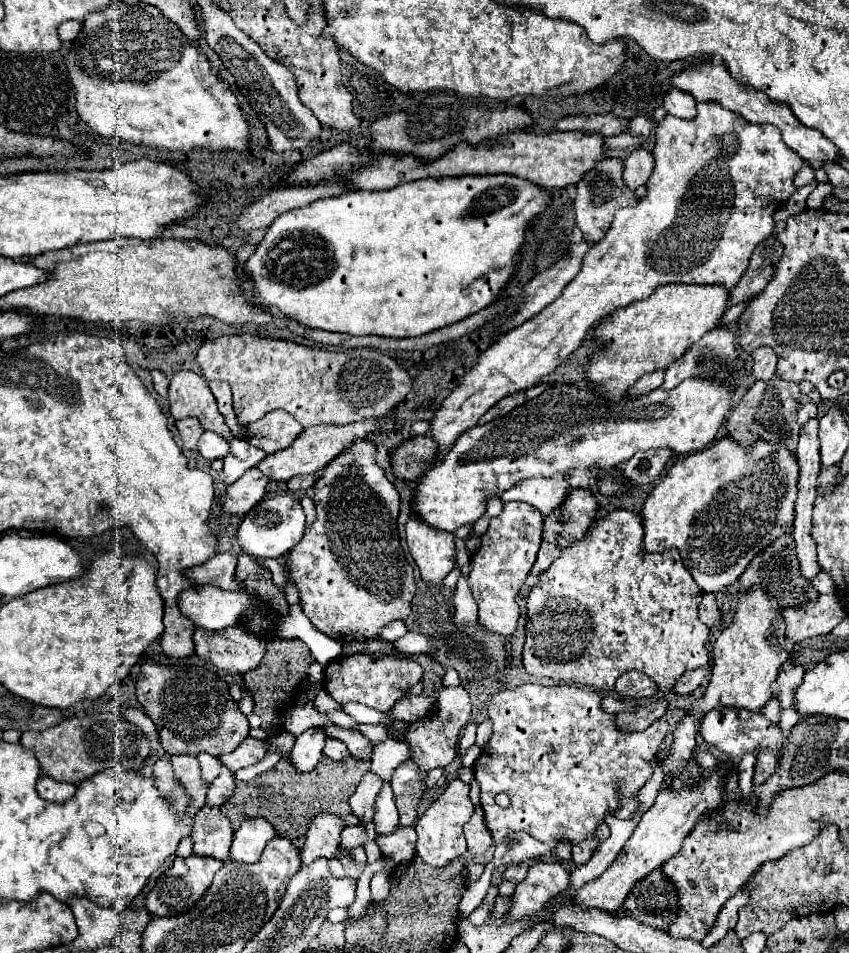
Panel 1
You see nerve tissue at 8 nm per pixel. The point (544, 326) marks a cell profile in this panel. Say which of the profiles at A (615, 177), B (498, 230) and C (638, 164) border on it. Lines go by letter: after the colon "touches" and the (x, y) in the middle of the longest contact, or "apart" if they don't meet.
A: touches (608, 229)
B: apart
C: touches (653, 166)

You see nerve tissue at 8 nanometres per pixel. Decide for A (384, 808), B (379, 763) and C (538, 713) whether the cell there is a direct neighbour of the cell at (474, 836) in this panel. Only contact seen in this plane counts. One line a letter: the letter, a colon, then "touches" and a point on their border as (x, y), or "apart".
A: apart
B: apart
C: touches (485, 822)

